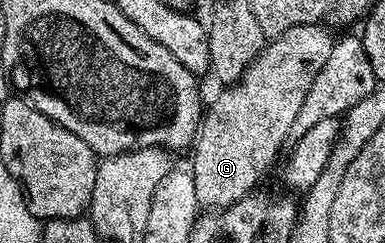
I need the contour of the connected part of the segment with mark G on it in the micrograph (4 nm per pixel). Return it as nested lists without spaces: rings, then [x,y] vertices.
[[[322,24],[297,26],[271,37],[240,81],[223,87],[216,100],[207,105],[190,164],[199,207],[219,210],[238,203],[259,187],[258,181],[269,172],[270,165],[279,161],[292,124],[296,124],[296,115],[304,105],[304,96],[312,88],[312,80],[320,76],[320,68],[332,56],[336,38],[324,27]]]

